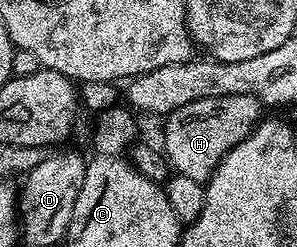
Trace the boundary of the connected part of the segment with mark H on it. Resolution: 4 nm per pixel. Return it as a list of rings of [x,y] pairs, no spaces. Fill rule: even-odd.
[[[247,94],[216,96],[208,100],[196,100],[192,104],[184,104],[184,108],[176,108],[172,113],[165,115],[166,127],[162,130],[162,142],[160,141],[167,163],[172,167],[173,173],[189,176],[192,180],[203,184],[209,182],[220,160],[224,160],[228,151],[236,148],[236,144],[240,144],[250,135],[250,131],[263,117],[262,113],[264,114],[262,103],[256,100],[256,96]]]

